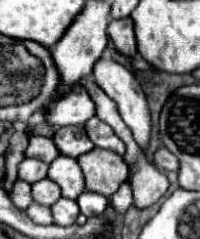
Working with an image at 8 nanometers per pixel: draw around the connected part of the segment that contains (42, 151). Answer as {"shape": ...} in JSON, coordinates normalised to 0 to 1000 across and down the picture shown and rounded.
{"shape":[[[155,565],[145,573],[125,657],[175,657],[175,665],[205,665],[225,682],[255,682],[285,649],[295,649],[285,615],[265,607],[265,590],[245,573],[205,573],[205,565]]]}

